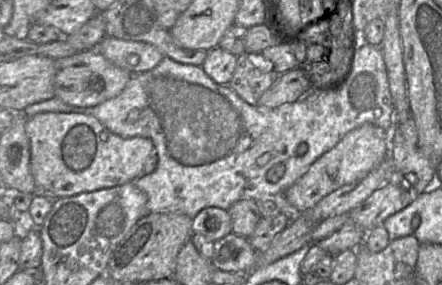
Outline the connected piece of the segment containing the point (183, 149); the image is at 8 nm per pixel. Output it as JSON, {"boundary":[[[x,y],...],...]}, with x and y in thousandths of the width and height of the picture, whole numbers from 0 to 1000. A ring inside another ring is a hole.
{"boundary":[[[817,147],[812,168],[803,182],[799,242],[790,277],[769,302],[751,309],[701,309],[699,319],[674,351],[656,361],[643,361],[624,379],[606,379],[584,368],[566,368],[548,351],[536,326],[516,298],[498,298],[484,288],[457,242],[455,232],[412,225],[394,214],[382,200],[371,200],[367,214],[346,242],[326,256],[299,263],[281,316],[262,340],[242,351],[213,379],[181,379],[179,396],[210,404],[244,456],[242,488],[251,484],[251,467],[265,470],[278,484],[299,484],[308,477],[335,484],[344,495],[346,516],[355,537],[355,586],[335,614],[317,614],[305,635],[305,649],[330,681],[330,733],[339,747],[398,747],[416,751],[437,768],[457,733],[468,726],[491,726],[500,733],[518,733],[529,712],[545,702],[595,702],[611,698],[622,709],[636,709],[643,730],[643,677],[670,635],[674,635],[701,589],[701,582],[724,554],[733,537],[751,523],[760,505],[792,460],[824,439],[839,435],[869,456],[885,456],[889,446],[889,358],[880,309],[876,249],[860,161],[844,161],[833,151]],[[498,326],[514,340],[538,382],[532,414],[525,411],[520,386],[523,365],[509,347],[477,347],[462,340],[464,330]]]}

